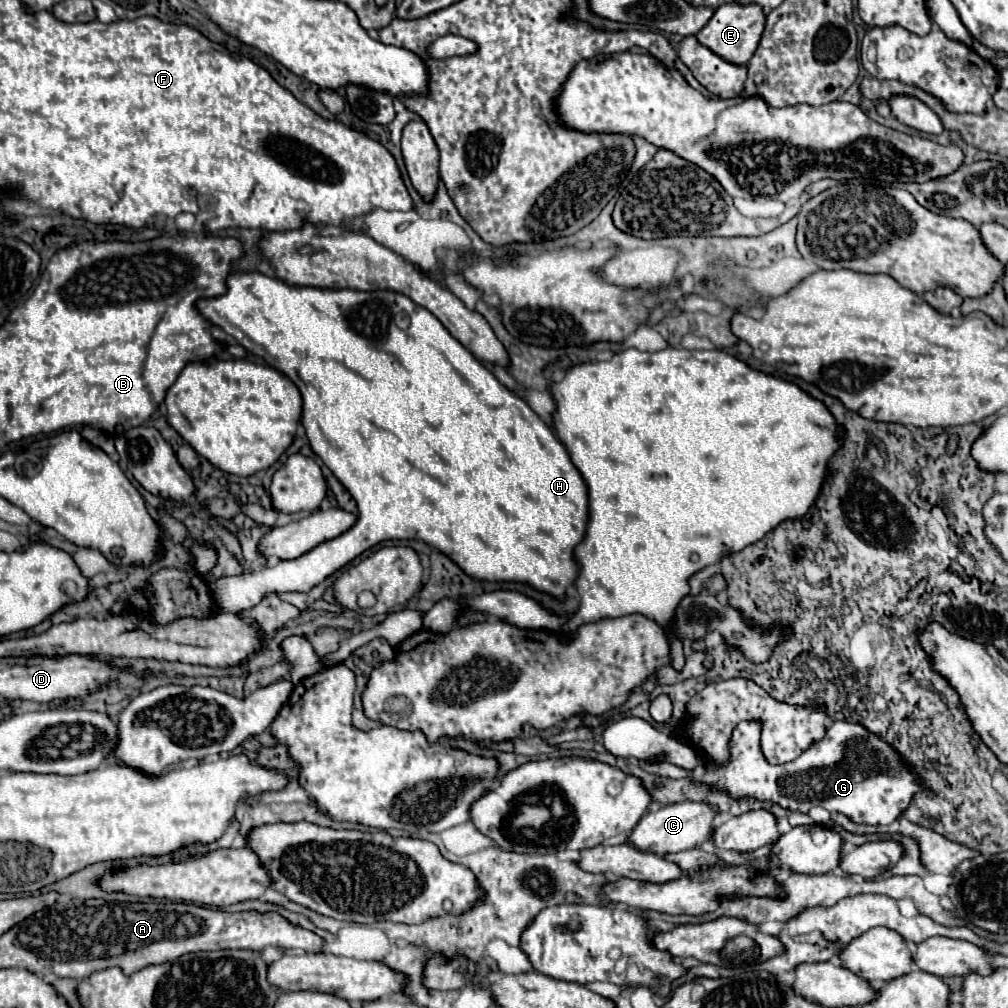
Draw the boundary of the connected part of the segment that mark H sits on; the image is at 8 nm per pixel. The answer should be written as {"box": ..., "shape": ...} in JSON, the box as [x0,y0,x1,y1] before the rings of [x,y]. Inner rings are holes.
{"box":[197,272,587,612],"shape":[[[229,272],[227,280],[227,292],[213,298],[199,298],[197,310],[199,314],[209,320],[213,326],[225,330],[229,336],[233,336],[249,354],[257,356],[259,360],[265,360],[271,368],[285,374],[301,392],[303,396],[303,412],[301,412],[301,424],[307,432],[311,450],[327,464],[327,468],[335,474],[335,478],[351,492],[351,496],[357,502],[359,518],[355,526],[351,526],[343,536],[337,536],[333,540],[327,540],[313,550],[305,552],[299,558],[293,560],[281,560],[277,566],[267,566],[257,572],[245,572],[241,576],[231,578],[219,578],[215,584],[211,584],[213,598],[217,602],[217,612],[239,612],[255,606],[261,602],[265,594],[271,592],[309,592],[313,586],[323,582],[327,576],[331,576],[335,570],[343,568],[347,562],[351,562],[355,556],[363,554],[365,550],[373,548],[375,544],[383,540],[423,540],[441,552],[445,552],[453,562],[457,562],[465,574],[477,580],[489,580],[489,582],[527,582],[535,586],[541,592],[549,592],[557,598],[565,596],[565,588],[575,580],[577,576],[577,564],[573,560],[573,548],[583,540],[585,526],[587,526],[587,486],[579,470],[573,466],[565,446],[555,438],[553,430],[527,406],[525,400],[521,400],[515,392],[505,388],[487,368],[459,342],[455,340],[447,328],[427,310],[421,308],[405,294],[393,292],[393,290],[351,290],[351,288],[313,288],[313,286],[291,286],[279,278],[271,278],[261,272]],[[403,312],[409,316],[407,330],[401,330],[395,324],[395,316]]]}

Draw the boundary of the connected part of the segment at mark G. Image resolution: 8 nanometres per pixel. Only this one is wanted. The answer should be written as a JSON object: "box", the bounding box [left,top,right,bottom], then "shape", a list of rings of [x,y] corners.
{"box":[691,720,927,826],"shape":[[[759,720],[737,724],[729,740],[729,762],[721,764],[713,758],[701,758],[691,780],[705,784],[711,790],[727,792],[733,800],[769,800],[789,812],[801,814],[809,814],[811,808],[823,806],[829,812],[845,814],[855,824],[873,826],[891,824],[903,816],[915,794],[927,790],[919,774],[903,762],[901,754],[859,722],[835,720],[817,746],[811,746],[799,758],[777,766],[769,764],[763,756],[759,742],[761,728]]]}

